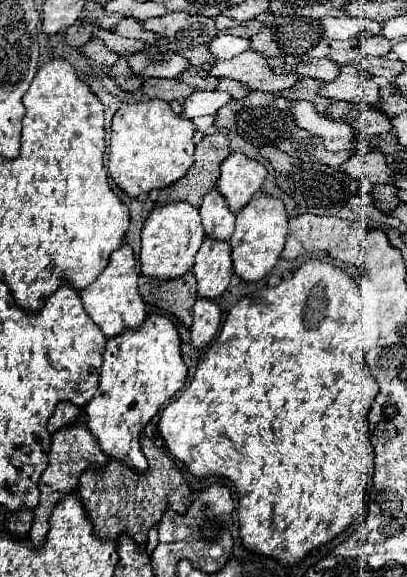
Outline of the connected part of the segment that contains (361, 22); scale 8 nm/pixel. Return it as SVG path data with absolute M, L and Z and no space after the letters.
M327 17L321 19L319 23L325 37L329 39L351 39L351 35L357 35L361 31L379 35L381 31L381 23L371 19L357 19L357 17Z

